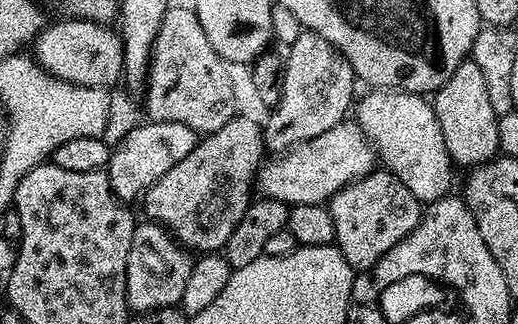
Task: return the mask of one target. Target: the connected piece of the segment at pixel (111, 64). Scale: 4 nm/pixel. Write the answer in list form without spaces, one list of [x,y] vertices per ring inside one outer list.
[[[64,17],[43,27],[33,43],[33,57],[43,69],[66,82],[111,88],[123,72],[123,40],[110,25]]]

